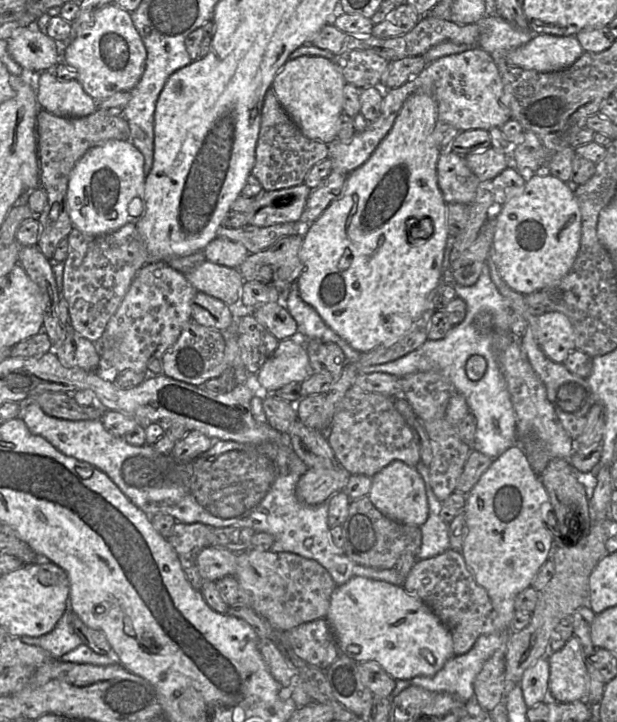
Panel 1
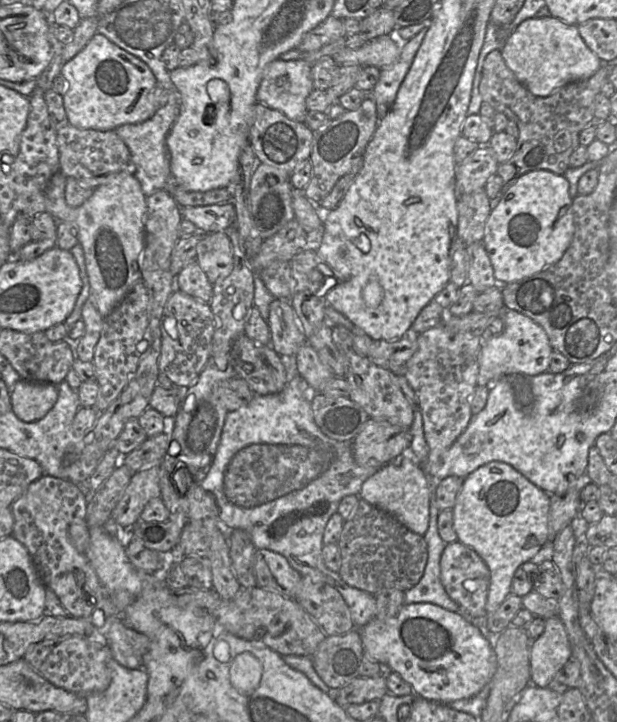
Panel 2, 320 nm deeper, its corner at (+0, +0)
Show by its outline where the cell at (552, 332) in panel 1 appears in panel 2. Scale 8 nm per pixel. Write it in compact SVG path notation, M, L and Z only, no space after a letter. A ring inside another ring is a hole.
M505 309L501 315L505 328L500 335L483 339L480 351L480 363L477 384L490 386L496 380L507 375L525 374L535 376L548 371L553 348L545 330L528 316L511 309Z

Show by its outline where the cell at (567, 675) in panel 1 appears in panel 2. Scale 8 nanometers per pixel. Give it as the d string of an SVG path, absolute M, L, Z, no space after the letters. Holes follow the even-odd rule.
M558 616L545 619L543 633L531 642L531 683L540 688L549 687L571 656L568 633L562 620Z

